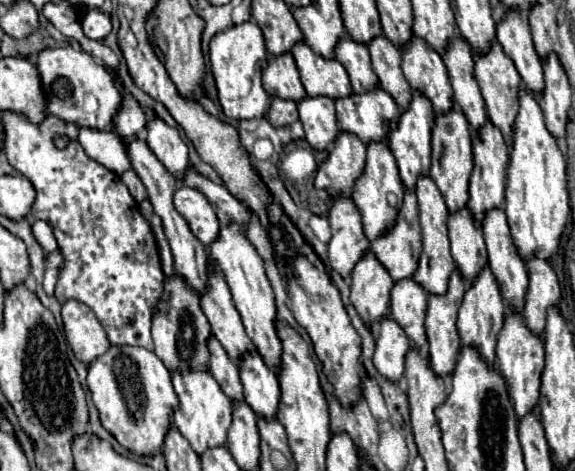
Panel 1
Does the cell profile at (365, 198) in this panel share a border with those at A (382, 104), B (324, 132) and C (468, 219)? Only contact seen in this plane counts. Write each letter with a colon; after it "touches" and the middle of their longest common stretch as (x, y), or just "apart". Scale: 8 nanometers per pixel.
A: touches (376, 140)
B: apart
C: apart

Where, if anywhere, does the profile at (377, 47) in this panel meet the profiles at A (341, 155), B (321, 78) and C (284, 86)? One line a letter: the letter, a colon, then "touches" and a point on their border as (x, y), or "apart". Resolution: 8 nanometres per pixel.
A: apart
B: apart
C: apart

